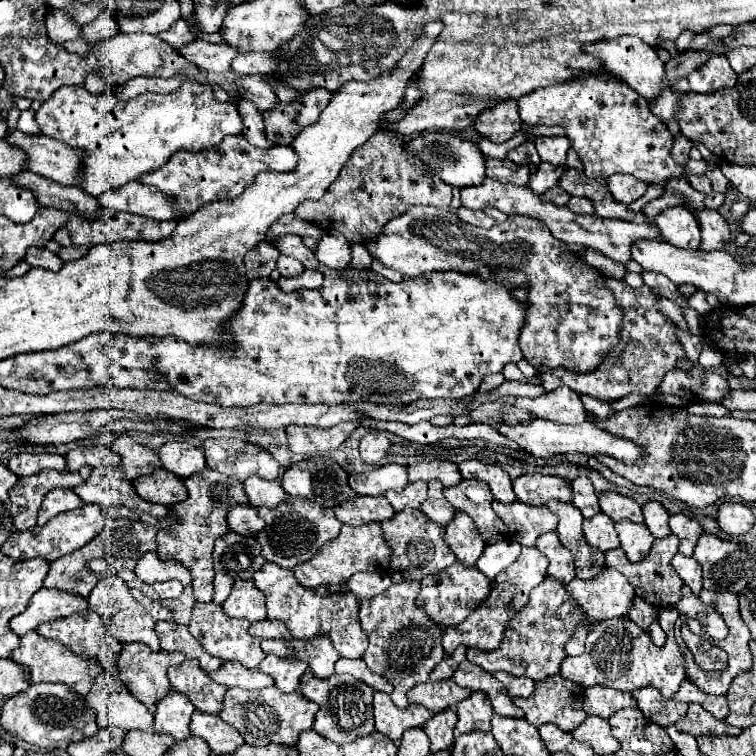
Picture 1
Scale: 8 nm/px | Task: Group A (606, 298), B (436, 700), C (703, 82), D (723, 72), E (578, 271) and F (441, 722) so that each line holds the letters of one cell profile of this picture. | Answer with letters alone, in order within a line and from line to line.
A E
B
C D
F

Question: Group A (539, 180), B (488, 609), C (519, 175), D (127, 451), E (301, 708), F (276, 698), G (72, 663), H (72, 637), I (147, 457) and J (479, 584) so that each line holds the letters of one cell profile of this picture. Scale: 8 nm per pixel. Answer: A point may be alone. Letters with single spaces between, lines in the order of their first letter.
A
B
C
D I
E F
G
H
J

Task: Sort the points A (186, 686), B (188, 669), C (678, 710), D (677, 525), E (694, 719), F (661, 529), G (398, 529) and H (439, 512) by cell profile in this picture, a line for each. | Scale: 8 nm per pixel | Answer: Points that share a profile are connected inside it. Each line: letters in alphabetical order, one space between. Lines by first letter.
A B
C
D
E
F
G
H

